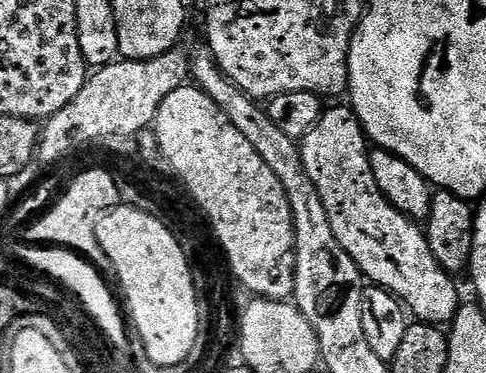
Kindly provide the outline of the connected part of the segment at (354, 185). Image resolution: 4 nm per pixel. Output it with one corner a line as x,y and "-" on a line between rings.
351,107
321,111
320,120
304,135
300,157
330,214
334,238
342,242
342,250
354,258
363,276
375,287
391,292
417,321
451,325
462,303
453,273
438,266
425,229
402,215
378,190
370,166
370,141

